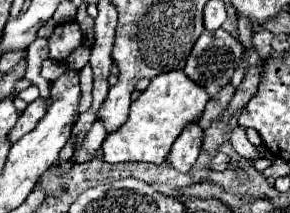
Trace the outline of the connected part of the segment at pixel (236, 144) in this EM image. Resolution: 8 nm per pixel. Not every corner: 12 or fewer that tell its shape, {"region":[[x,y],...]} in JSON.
{"region":[[236,127],[230,135],[230,143],[238,155],[246,159],[270,157],[262,155],[248,141],[242,127]]}

